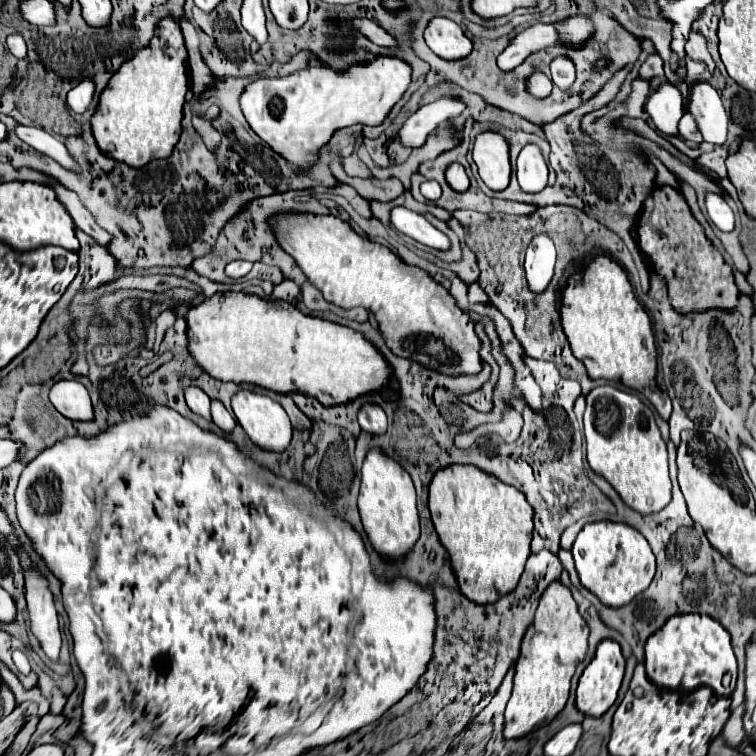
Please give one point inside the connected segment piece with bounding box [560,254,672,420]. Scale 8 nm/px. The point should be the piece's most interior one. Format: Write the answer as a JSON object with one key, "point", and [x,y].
{"point":[608,330]}

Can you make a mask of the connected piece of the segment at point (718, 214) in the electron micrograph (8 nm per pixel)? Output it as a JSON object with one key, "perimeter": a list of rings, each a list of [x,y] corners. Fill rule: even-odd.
{"perimeter":[[[706,194],[706,208],[708,208],[708,218],[710,222],[722,230],[722,232],[732,232],[734,230],[734,212],[726,204],[726,200],[718,194]]]}

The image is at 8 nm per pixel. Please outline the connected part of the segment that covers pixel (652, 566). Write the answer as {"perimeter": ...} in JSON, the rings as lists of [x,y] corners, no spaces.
{"perimeter":[[[592,522],[586,524],[572,546],[580,582],[606,606],[624,606],[634,596],[644,592],[656,570],[656,558],[648,540],[632,526],[620,522]]]}

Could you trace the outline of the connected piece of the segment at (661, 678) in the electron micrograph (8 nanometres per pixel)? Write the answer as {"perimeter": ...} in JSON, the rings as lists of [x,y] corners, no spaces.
{"perimeter":[[[704,614],[672,616],[646,642],[646,674],[648,678],[668,690],[692,692],[700,686],[712,688],[718,696],[730,696],[730,688],[722,686],[722,676],[730,672],[736,676],[736,656],[730,646],[730,634],[724,626]]]}

